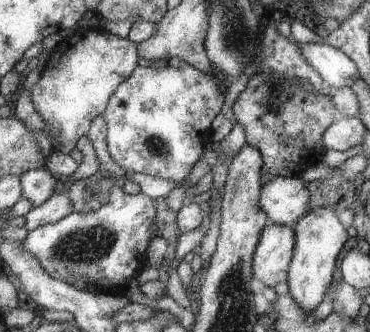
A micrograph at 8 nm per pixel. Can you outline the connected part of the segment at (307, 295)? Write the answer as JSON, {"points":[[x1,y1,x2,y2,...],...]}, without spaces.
{"points":[[334,204,328,207,318,207,303,217,295,227,297,246,294,250,293,262,289,269,289,294,306,313,313,313,324,300,332,284,332,276,336,272,338,254,344,250,348,242,348,230,342,226]]}

